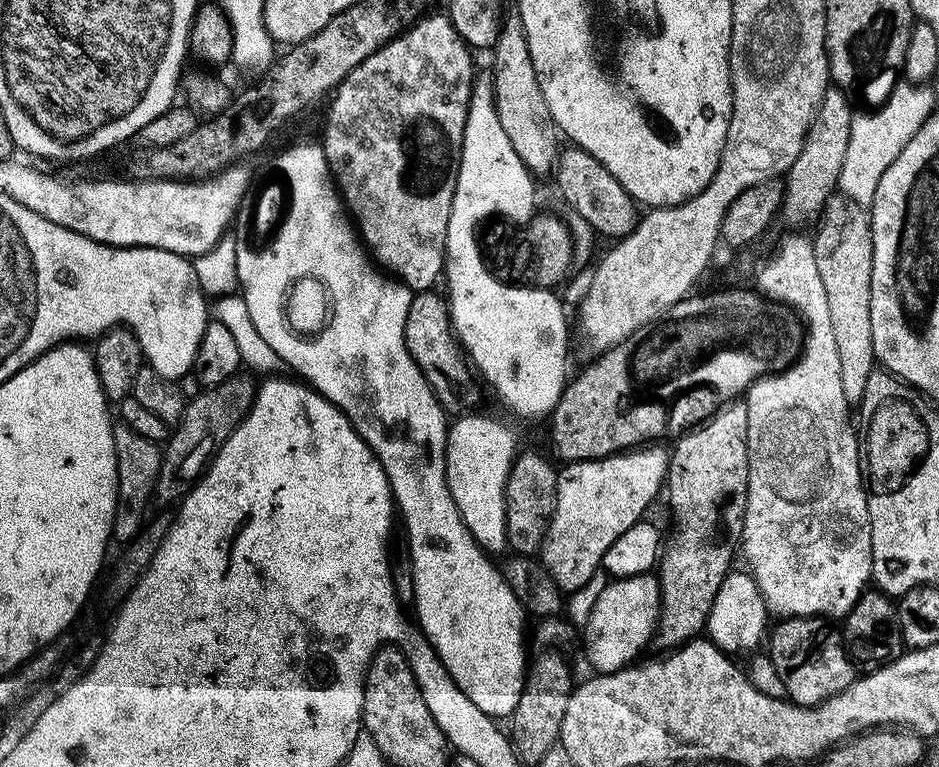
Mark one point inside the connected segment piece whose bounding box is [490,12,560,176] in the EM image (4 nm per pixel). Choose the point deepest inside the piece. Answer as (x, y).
(522, 110)

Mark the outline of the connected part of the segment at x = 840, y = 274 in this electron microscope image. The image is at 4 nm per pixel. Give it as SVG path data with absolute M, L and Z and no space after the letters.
M833 194L826 202L815 228L816 236L811 237L811 242L819 277L826 288L834 342L838 346L838 362L842 362L842 394L846 394L850 402L859 402L864 399L866 382L874 370L870 326L872 222L865 207L856 204L849 196Z

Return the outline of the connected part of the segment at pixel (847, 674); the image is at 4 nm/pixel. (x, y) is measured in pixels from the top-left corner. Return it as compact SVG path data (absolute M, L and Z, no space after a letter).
M790 616L771 629L766 649L772 655L770 667L785 683L787 699L794 704L815 708L826 699L846 690L858 676L843 631L823 616Z

